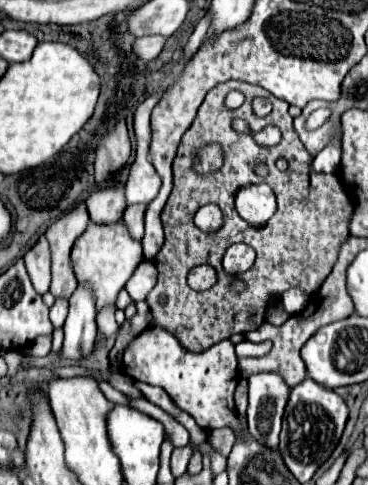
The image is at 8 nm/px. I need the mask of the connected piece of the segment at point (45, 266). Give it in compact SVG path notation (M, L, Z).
M39 238L39 242L23 256L29 278L33 282L33 288L39 294L45 294L51 284L51 256L49 256L49 246L45 238Z

